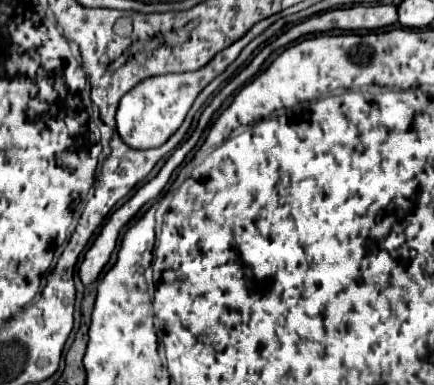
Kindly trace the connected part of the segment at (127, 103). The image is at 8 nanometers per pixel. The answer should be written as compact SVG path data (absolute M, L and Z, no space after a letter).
M229 46L213 58L213 64L207 64L193 72L179 72L177 80L143 80L137 86L133 86L133 90L129 90L121 98L121 104L117 110L117 130L119 130L121 138L131 148L137 148L137 150L161 146L181 126L183 118L187 116L187 112L193 106L199 92L233 62L237 50L239 48L233 46L233 50L231 50L231 46Z

